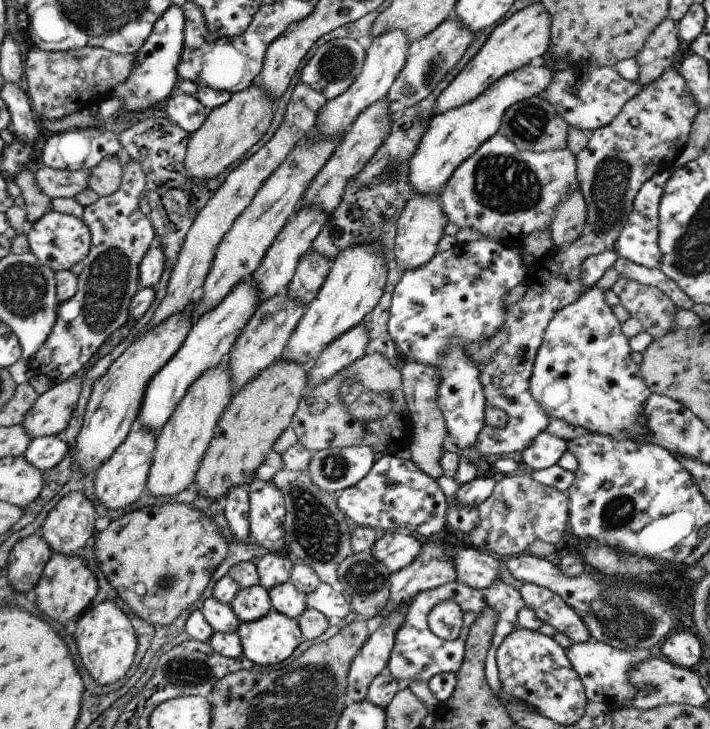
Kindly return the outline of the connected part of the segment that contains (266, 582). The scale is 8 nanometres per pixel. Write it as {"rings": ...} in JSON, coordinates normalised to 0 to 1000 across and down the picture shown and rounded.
{"rings":[[[403,757],[373,759],[359,774],[363,801],[379,809],[390,801],[404,798],[413,775],[414,768]]]}

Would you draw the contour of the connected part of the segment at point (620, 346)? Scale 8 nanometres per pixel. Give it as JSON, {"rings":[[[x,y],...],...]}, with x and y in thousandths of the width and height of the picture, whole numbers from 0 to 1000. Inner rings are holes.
{"rings":[[[839,392],[824,395],[810,414],[785,425],[779,436],[770,442],[751,494],[745,516],[745,540],[775,575],[793,576],[832,595],[858,598],[866,604],[903,606],[900,601],[906,595],[911,598],[914,593],[908,587],[908,573],[903,571],[903,565],[917,538],[906,527],[899,502],[886,491],[890,481],[885,473],[885,464],[877,461],[873,442],[863,433],[849,402]]]}

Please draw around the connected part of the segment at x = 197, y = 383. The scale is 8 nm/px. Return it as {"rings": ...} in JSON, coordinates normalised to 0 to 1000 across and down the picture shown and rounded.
{"rings":[[[317,494],[300,505],[292,505],[280,519],[272,521],[272,527],[263,532],[263,538],[249,551],[241,571],[223,593],[213,639],[207,649],[206,675],[208,678],[218,683],[246,680],[273,661],[275,649],[280,645],[292,610],[300,601],[306,578],[323,554],[327,540],[323,505]]]}

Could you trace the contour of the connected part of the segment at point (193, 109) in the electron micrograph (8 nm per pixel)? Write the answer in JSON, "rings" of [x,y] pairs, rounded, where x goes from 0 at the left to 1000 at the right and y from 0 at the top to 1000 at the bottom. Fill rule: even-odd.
{"rings":[[[246,125],[234,134],[232,154],[235,162],[269,184],[286,170],[292,155],[289,147],[273,133],[254,125]]]}

